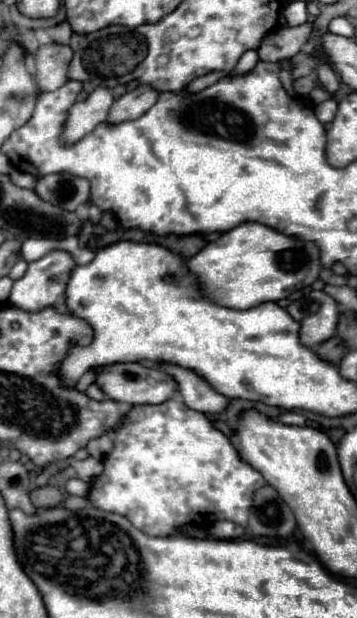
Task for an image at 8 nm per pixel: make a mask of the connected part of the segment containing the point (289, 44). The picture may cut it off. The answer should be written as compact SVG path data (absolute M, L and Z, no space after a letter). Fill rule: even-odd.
M306 22L298 28L280 28L280 30L268 32L264 36L264 40L260 42L260 48L258 48L260 60L280 62L284 58L296 56L304 48L304 44L308 42L312 28L314 28L312 22Z

